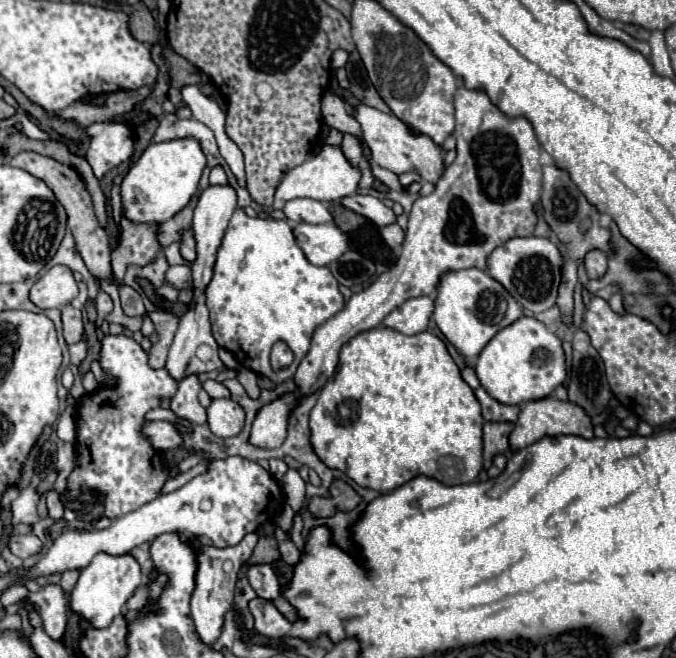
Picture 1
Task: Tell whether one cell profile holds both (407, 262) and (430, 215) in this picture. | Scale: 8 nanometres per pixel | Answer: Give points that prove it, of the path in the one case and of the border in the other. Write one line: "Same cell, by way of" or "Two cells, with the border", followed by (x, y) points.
Same cell, by way of (409, 263)

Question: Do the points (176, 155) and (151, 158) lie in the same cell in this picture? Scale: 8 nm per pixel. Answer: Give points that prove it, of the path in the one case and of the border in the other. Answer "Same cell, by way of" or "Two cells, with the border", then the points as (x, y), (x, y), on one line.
Same cell, by way of (164, 157)

